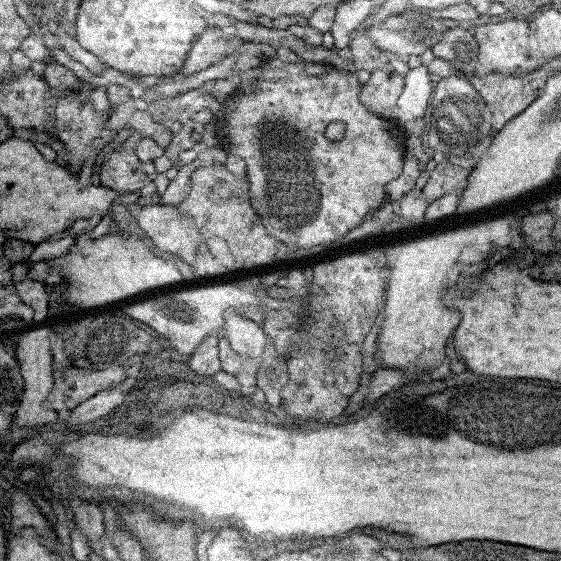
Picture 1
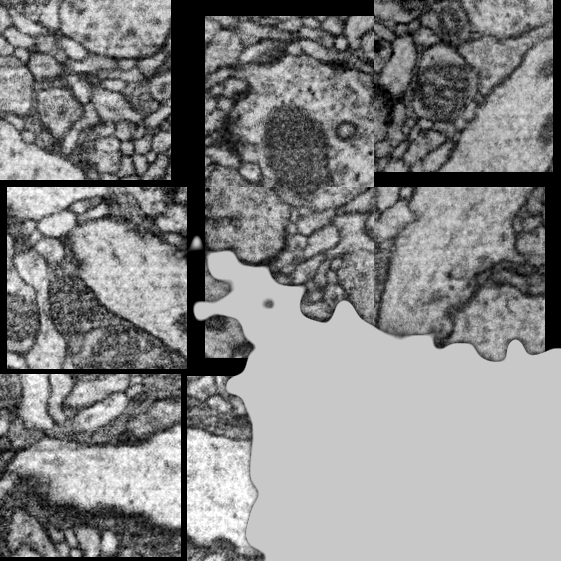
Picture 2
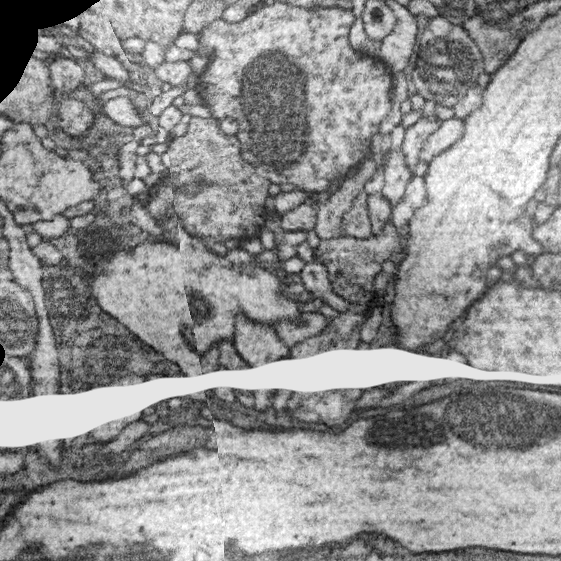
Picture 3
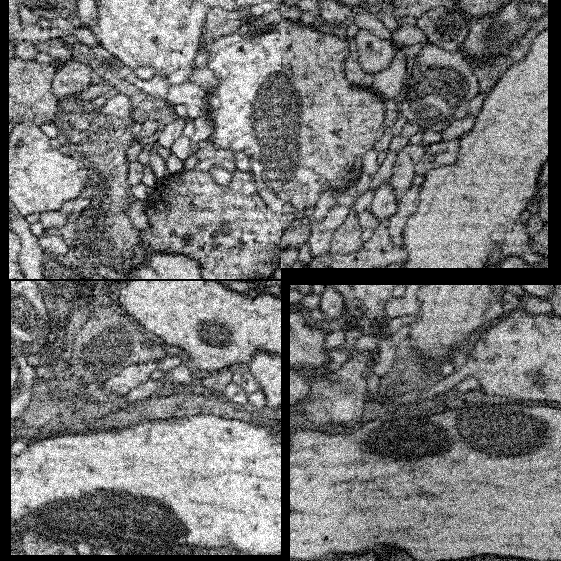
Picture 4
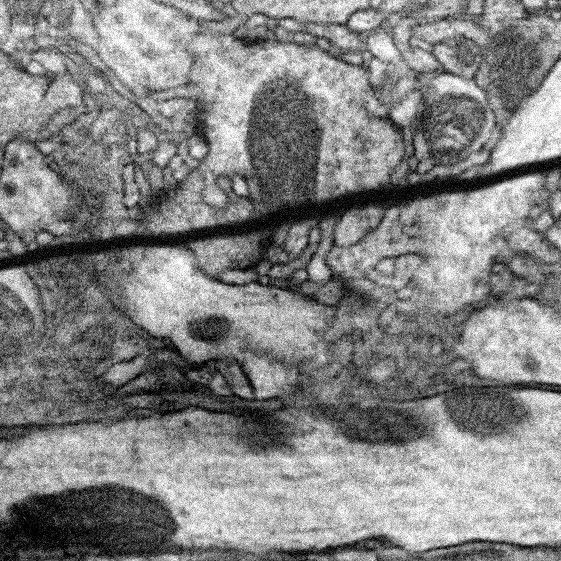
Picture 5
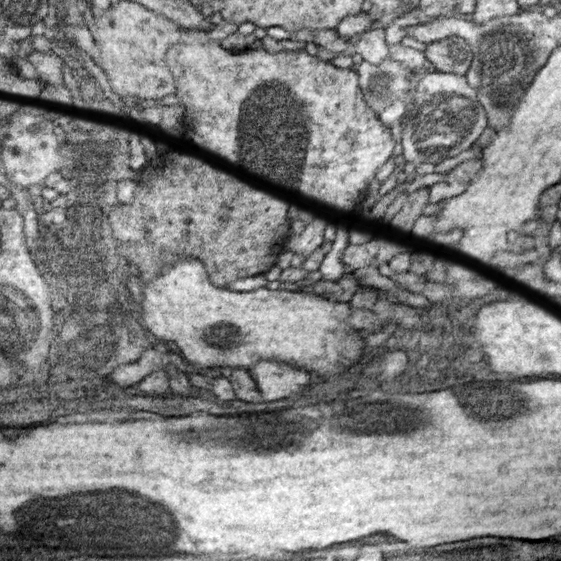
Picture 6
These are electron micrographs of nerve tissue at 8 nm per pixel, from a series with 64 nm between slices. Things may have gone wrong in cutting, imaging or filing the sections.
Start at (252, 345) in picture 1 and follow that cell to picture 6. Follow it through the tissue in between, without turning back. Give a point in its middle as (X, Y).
(278, 382)

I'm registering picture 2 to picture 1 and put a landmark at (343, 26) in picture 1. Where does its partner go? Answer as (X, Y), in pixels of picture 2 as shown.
(357, 29)

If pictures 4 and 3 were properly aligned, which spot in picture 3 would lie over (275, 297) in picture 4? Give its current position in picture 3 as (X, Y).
(259, 266)

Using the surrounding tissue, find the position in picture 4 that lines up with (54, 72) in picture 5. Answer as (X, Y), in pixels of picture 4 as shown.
(61, 62)

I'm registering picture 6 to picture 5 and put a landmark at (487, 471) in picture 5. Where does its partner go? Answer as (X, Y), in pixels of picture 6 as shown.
(497, 465)

